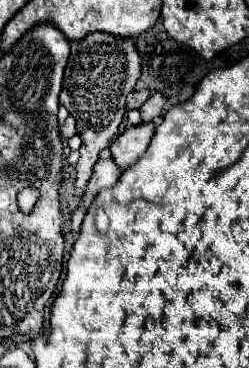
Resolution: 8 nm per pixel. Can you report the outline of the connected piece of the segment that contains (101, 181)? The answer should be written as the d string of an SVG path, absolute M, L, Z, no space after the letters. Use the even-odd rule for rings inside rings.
M98 159L96 165L94 165L94 173L90 177L90 183L88 183L88 191L84 193L84 199L80 203L80 209L74 213L74 215L84 215L84 211L88 209L88 205L94 201L96 197L96 191L100 191L102 187L112 187L118 177L120 177L120 169L118 165L114 163L114 159Z

